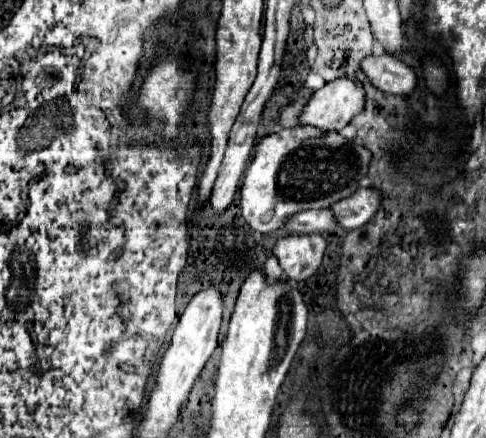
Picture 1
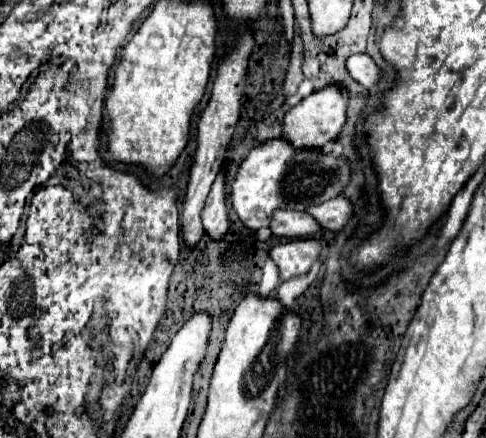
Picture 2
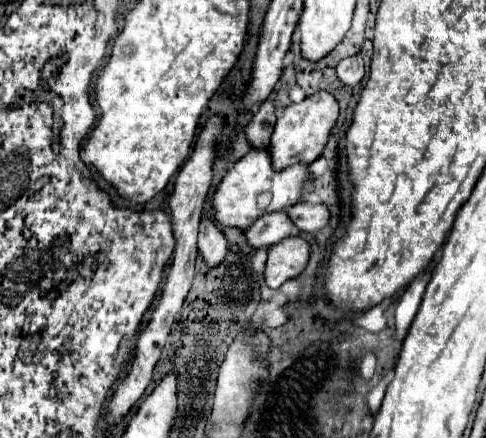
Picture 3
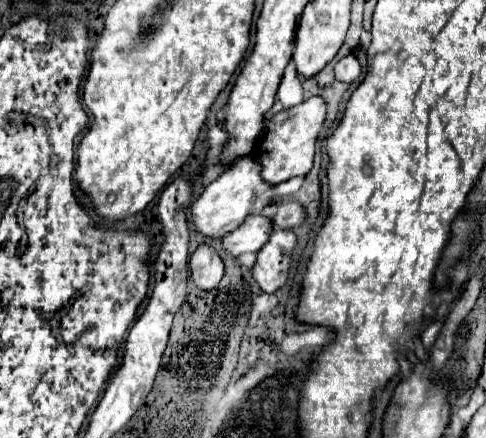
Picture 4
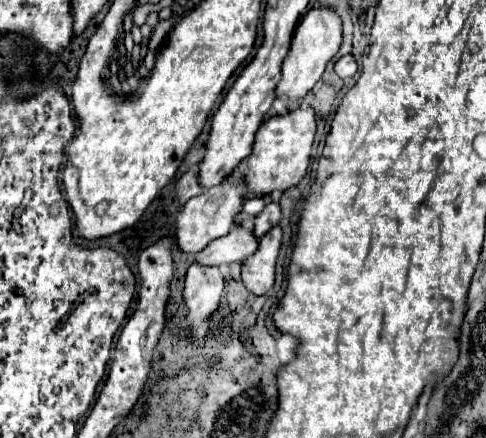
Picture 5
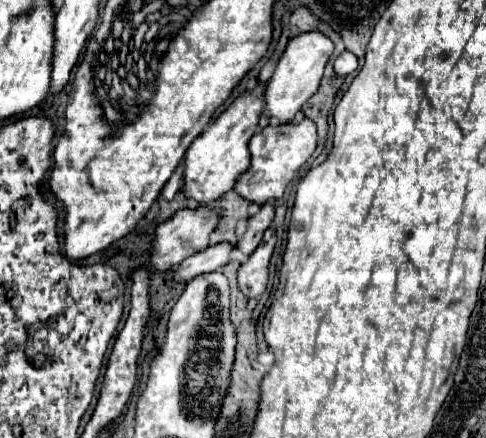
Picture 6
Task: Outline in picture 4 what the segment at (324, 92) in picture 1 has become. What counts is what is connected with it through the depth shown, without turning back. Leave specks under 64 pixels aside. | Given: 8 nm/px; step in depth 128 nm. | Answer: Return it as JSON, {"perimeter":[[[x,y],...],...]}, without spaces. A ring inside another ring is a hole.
{"perimeter":[[[322,96],[308,98],[302,104],[272,116],[268,126],[262,130],[256,148],[256,156],[262,162],[262,178],[270,184],[280,184],[294,176],[308,174],[314,164],[316,138],[324,126],[324,120],[326,120],[326,102]]]}

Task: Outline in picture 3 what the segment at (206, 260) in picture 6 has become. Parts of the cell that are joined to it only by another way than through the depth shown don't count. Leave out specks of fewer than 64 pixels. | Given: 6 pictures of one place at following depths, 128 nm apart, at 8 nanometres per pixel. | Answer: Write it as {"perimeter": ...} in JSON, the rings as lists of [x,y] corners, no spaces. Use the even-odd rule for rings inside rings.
{"perimeter":[[[286,210],[264,214],[246,230],[248,244],[254,248],[272,246],[272,244],[284,240],[284,236],[292,236],[292,234],[296,234],[296,224],[292,224],[292,220],[288,220]]]}

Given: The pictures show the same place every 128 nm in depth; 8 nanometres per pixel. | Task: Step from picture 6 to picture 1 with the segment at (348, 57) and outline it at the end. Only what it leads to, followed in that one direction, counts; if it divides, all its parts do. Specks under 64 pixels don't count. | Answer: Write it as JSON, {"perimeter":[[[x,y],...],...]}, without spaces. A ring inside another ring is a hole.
{"perimeter":[[[368,56],[362,62],[362,70],[368,80],[390,94],[410,96],[416,90],[416,74],[414,70],[394,56]]]}

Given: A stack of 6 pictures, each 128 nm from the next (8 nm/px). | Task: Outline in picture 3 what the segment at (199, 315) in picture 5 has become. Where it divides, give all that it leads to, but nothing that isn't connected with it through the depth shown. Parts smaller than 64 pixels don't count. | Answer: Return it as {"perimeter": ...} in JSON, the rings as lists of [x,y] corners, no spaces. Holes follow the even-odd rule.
{"perimeter":[[[202,216],[200,220],[198,252],[204,256],[208,266],[218,266],[226,256],[226,236],[220,226],[206,216]]]}

